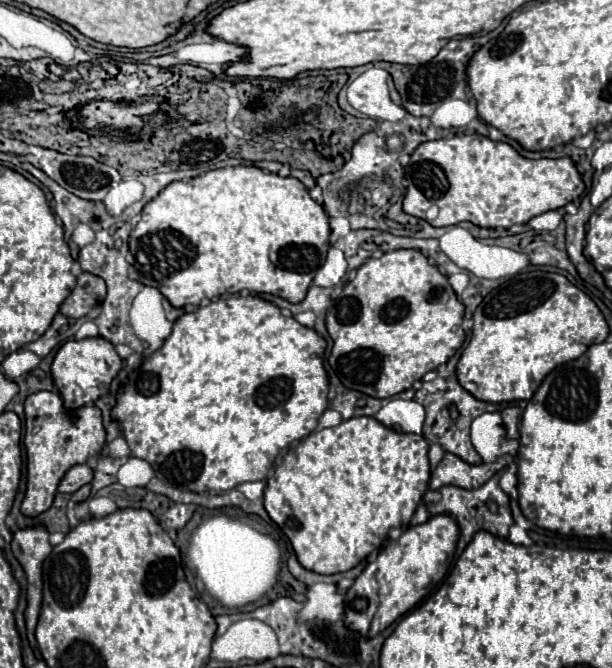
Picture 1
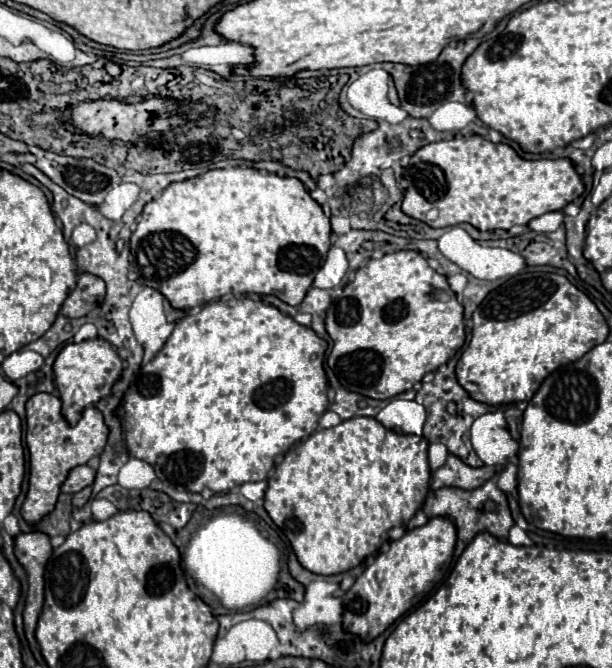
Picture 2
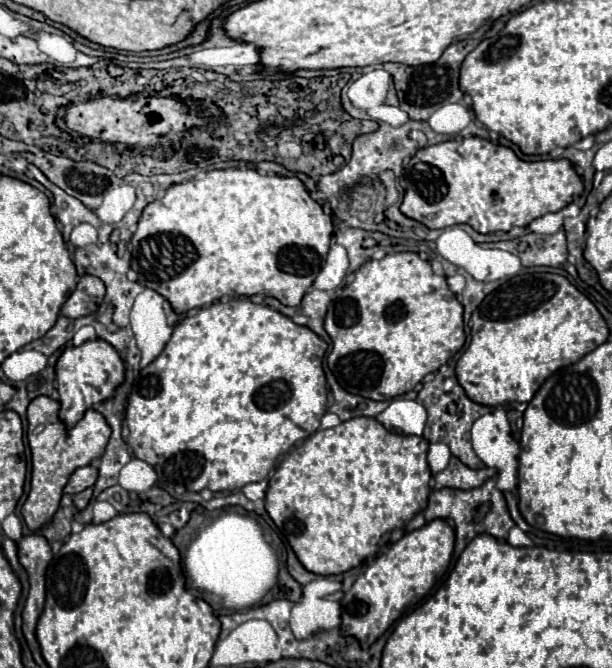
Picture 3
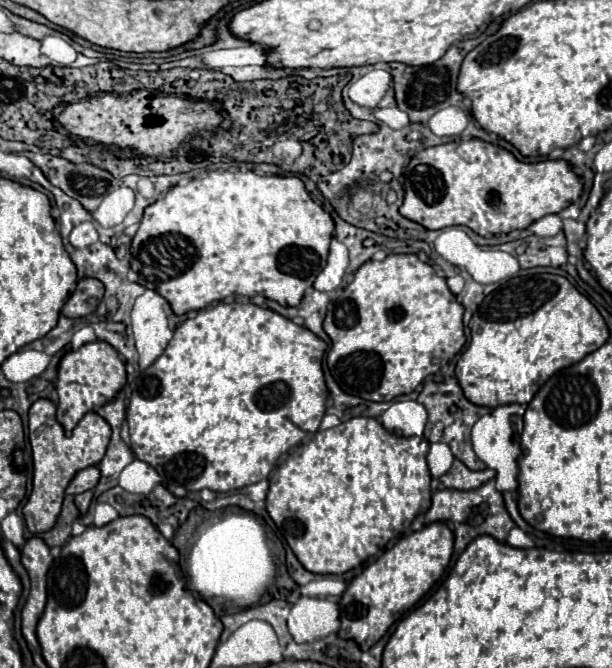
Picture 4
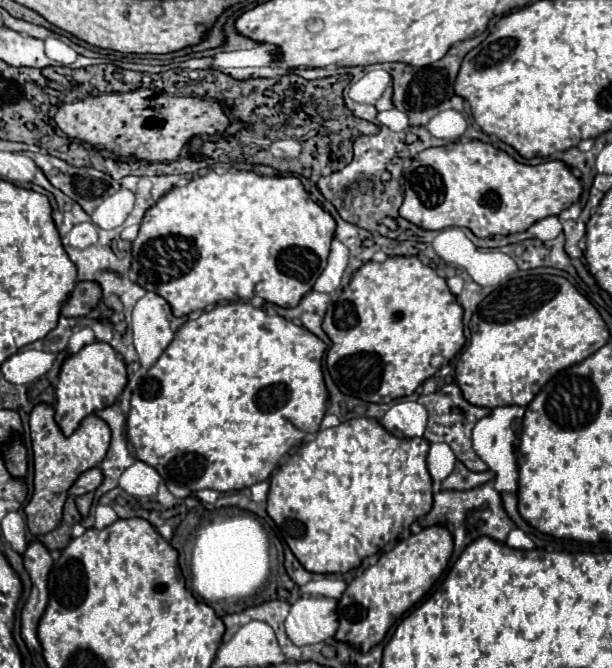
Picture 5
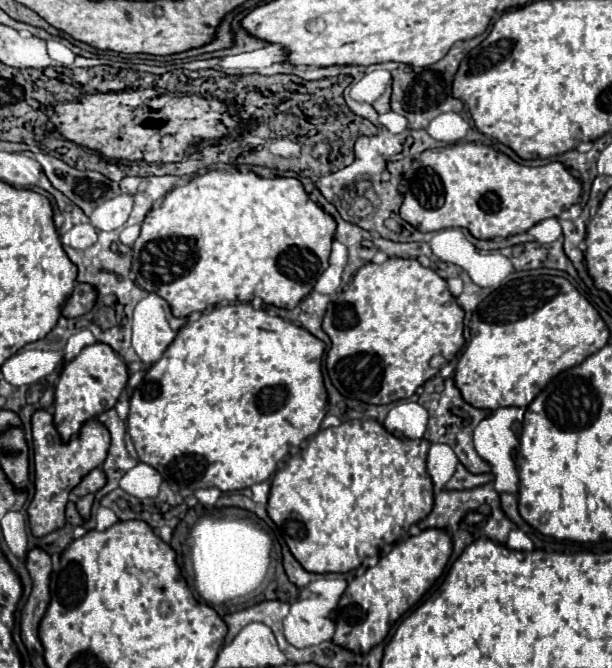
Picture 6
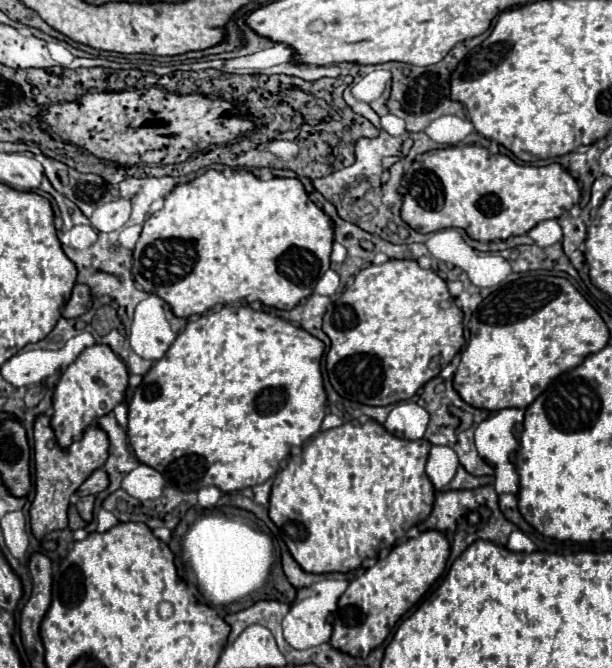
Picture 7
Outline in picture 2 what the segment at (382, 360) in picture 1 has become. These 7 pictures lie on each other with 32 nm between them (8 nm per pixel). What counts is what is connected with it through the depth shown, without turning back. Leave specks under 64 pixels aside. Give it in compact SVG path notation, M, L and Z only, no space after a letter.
M402 250L386 254L380 260L368 260L356 270L350 284L344 286L340 300L332 302L326 312L326 332L330 334L334 348L328 356L328 366L338 376L340 384L356 394L388 400L414 388L428 372L446 364L464 344L462 304L450 290L446 276L436 274L426 258L414 250Z

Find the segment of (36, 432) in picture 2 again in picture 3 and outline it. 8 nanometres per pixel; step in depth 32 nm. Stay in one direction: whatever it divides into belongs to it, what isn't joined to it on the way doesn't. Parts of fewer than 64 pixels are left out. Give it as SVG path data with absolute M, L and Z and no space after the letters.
M38 396L28 406L28 444L32 452L32 488L26 504L22 506L22 516L26 526L32 532L40 532L46 524L52 522L54 514L60 508L64 486L68 484L76 468L92 464L92 460L104 454L104 448L110 440L110 428L104 416L96 410L88 410L84 418L72 428L66 430L58 420L58 402L48 396Z

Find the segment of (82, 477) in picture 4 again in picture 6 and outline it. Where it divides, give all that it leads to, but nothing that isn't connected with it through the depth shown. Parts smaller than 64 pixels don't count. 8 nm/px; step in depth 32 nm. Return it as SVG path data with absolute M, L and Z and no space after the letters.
M96 468L96 470L92 470L92 472L74 488L74 494L76 494L76 496L94 494L94 492L98 492L102 486L104 486L104 470L102 470L102 468Z

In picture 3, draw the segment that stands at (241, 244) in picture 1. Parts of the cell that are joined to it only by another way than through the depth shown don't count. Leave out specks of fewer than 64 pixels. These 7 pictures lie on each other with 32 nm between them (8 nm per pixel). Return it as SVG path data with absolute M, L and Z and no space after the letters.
M226 168L226 170L212 170L204 178L192 178L186 184L174 184L170 186L162 198L150 202L142 218L138 222L138 230L132 236L130 242L130 254L132 254L132 270L138 274L138 284L144 288L152 288L160 292L172 306L176 314L184 314L192 308L204 308L214 302L218 302L224 296L272 296L284 306L298 306L302 296L308 292L308 288L314 284L314 278L318 276L320 268L324 266L324 256L328 254L330 238L334 234L334 224L332 218L322 210L318 202L314 202L304 188L304 184L296 176L262 176L256 170L240 170L240 168Z

